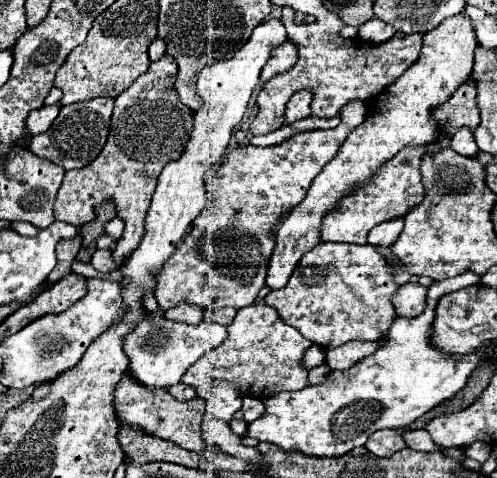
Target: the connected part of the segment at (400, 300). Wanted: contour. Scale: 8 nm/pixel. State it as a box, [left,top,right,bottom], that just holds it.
[394,283,426,317]

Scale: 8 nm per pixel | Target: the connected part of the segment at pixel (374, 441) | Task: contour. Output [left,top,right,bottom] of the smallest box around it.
[364,429,406,457]

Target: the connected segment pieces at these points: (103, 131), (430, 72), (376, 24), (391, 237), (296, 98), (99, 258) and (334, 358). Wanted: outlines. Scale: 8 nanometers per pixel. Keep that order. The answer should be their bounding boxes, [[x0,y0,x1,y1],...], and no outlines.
[[28,97,114,171],[266,11,476,291],[360,17,396,45],[368,219,404,247],[286,91,312,123],[90,249,116,273],[326,341,378,369]]

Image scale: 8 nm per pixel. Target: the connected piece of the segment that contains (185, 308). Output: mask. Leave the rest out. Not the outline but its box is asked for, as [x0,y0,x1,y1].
[164,303,204,325]

